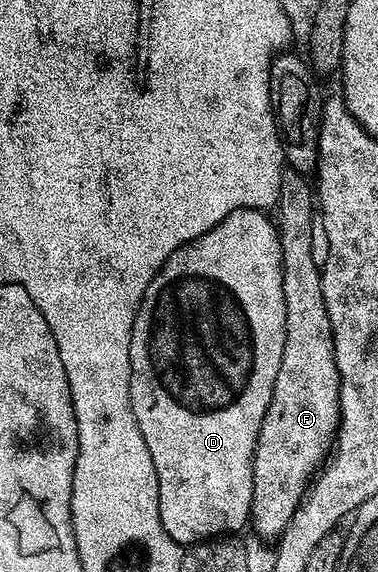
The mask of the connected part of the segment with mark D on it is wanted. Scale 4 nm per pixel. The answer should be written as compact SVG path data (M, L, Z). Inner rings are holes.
M236 209L231 215L227 215L227 219L223 219L215 227L211 227L211 231L207 231L203 235L199 235L193 241L189 241L186 245L180 245L174 253L169 256L167 263L163 263L163 267L155 275L155 279L151 279L151 283L147 287L147 291L141 300L139 311L135 315L135 323L131 331L131 383L129 384L129 402L131 403L131 411L135 411L135 419L139 423L139 431L143 431L143 439L147 439L147 451L151 451L151 463L155 463L155 475L159 479L159 519L163 523L163 531L167 531L167 535L171 539L175 539L177 544L182 547L190 547L198 542L208 541L212 538L220 538L222 535L240 534L241 528L250 524L249 508L251 507L251 499L253 498L253 456L255 455L255 447L259 439L259 427L265 418L267 407L271 403L271 395L275 387L275 379L279 375L279 363L283 359L283 343L285 342L285 300L283 299L283 263L281 262L281 244L279 243L279 235L277 234L277 226L271 220L268 212L260 209Z

